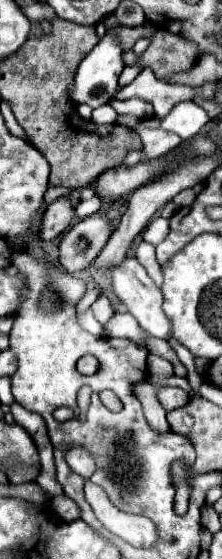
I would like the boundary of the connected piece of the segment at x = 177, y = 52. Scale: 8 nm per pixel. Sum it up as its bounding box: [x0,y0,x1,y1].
[123,29,197,79]

